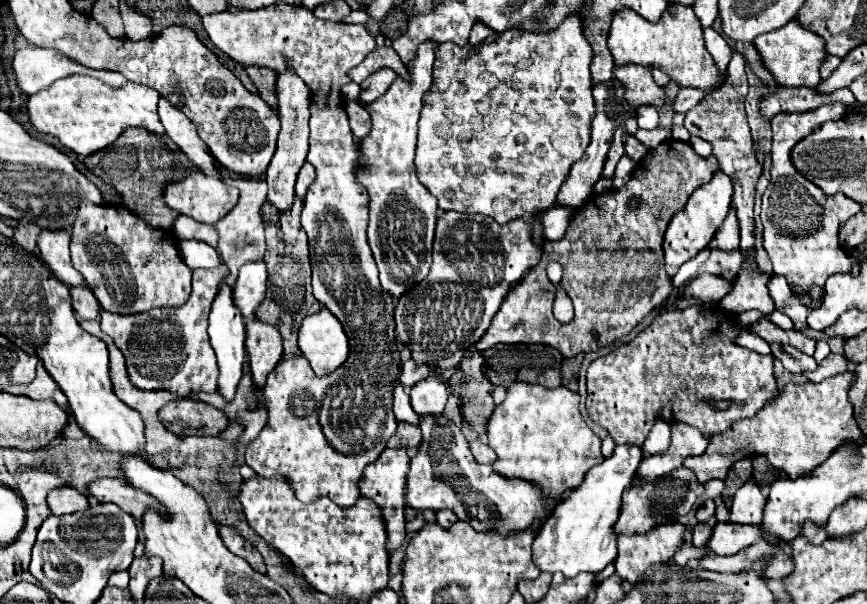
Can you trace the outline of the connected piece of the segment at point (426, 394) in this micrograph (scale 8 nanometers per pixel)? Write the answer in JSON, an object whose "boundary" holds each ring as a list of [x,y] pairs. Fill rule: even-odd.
{"boundary":[[[429,376],[421,382],[417,382],[411,388],[409,396],[411,396],[411,406],[415,408],[417,414],[439,416],[447,404],[449,390],[437,376]]]}

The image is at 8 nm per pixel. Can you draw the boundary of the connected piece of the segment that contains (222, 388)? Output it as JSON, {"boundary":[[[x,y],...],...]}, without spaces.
{"boundary":[[[223,282],[219,286],[217,302],[213,302],[213,308],[211,308],[211,314],[209,314],[209,338],[211,338],[211,346],[217,354],[217,364],[219,364],[219,384],[217,384],[217,388],[225,396],[225,400],[233,400],[235,388],[237,388],[239,378],[243,374],[243,365],[246,360],[245,336],[243,316],[233,302],[231,286],[227,282]]]}

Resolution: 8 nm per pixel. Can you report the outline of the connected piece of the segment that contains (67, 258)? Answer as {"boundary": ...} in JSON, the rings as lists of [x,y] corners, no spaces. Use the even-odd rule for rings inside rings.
{"boundary":[[[43,230],[37,246],[41,250],[41,258],[43,262],[55,272],[55,276],[63,282],[67,282],[69,286],[83,286],[89,288],[85,278],[75,270],[73,262],[71,262],[71,254],[69,254],[69,234],[65,230]]]}

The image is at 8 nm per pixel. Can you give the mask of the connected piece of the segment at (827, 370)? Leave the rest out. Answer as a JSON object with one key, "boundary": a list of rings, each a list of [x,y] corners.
{"boundary":[[[829,354],[819,366],[815,372],[805,372],[807,380],[811,382],[821,382],[825,378],[831,378],[831,376],[837,376],[841,372],[847,372],[847,358],[841,356],[841,354]]]}

